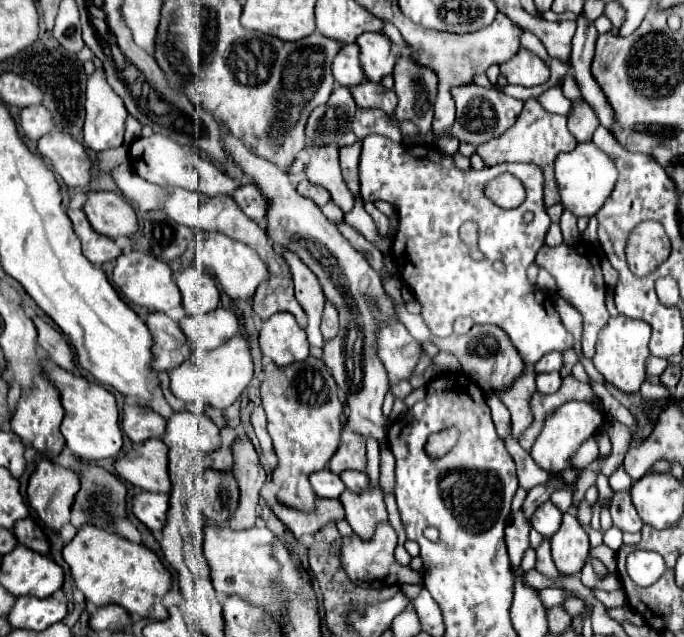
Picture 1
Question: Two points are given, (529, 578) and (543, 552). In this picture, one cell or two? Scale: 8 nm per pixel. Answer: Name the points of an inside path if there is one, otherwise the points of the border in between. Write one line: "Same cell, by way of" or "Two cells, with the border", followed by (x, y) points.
Two cells, with the border (535, 569), (544, 577), (547, 577), (548, 579), (551, 579), (555, 582)

